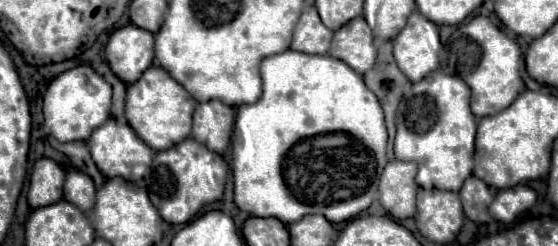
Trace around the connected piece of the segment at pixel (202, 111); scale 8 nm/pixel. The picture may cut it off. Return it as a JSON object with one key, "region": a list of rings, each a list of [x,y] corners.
{"region":[[[210,100],[196,106],[196,126],[192,126],[192,136],[212,152],[222,154],[228,148],[232,126],[234,110],[220,100]]]}

